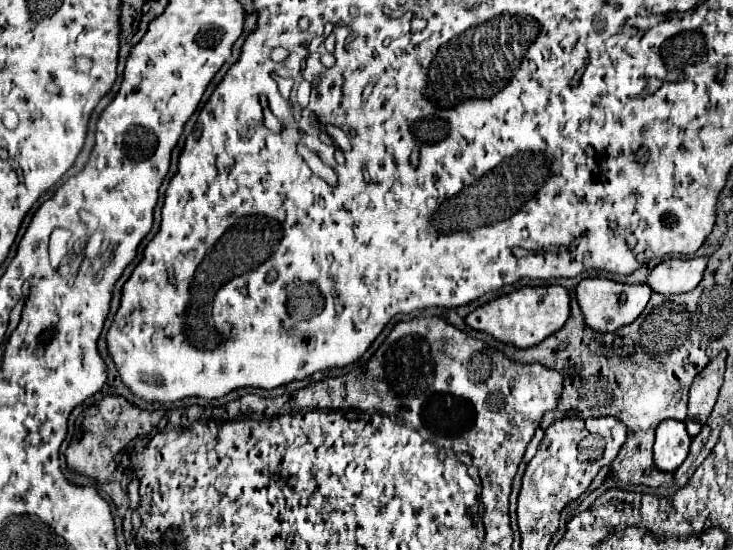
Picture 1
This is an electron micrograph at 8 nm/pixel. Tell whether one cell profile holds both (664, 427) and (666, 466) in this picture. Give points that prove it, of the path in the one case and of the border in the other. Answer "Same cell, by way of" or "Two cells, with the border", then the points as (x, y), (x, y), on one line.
Same cell, by way of (659, 447)

